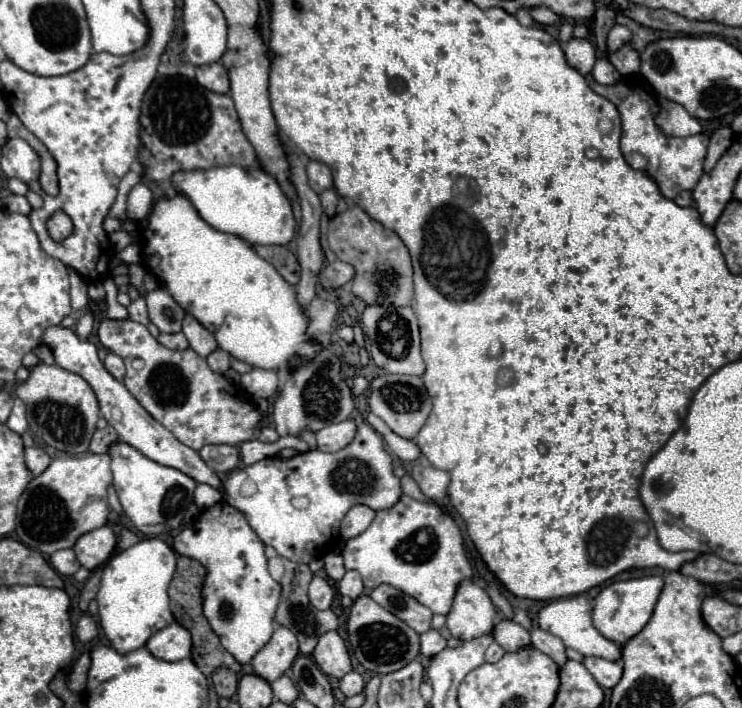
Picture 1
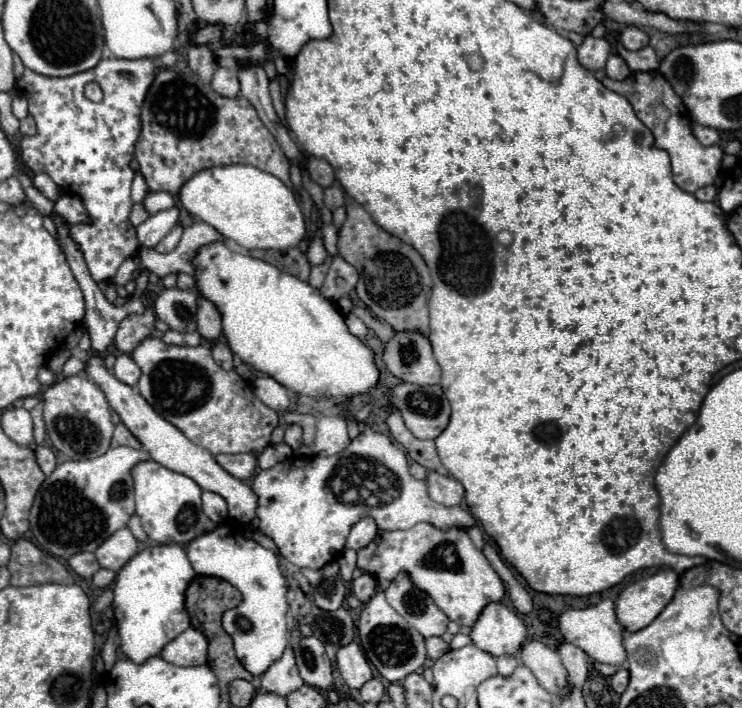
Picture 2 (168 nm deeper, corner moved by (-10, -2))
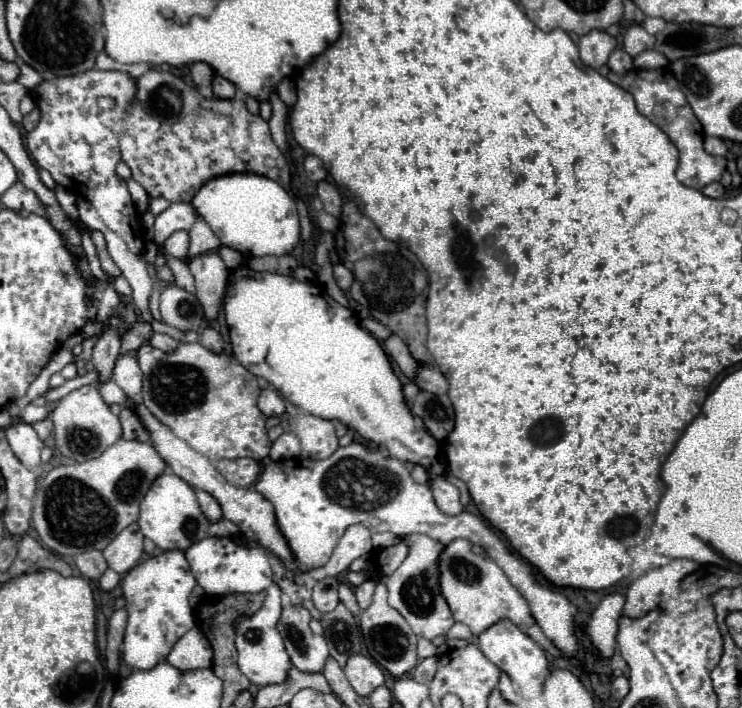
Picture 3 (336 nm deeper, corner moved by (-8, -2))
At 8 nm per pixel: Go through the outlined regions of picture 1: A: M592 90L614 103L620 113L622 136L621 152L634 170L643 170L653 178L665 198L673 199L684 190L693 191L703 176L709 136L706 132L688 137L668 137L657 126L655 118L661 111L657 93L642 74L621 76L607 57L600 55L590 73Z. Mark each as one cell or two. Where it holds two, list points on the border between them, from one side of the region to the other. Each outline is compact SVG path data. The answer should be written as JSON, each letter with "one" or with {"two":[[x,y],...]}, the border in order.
{"A":{"two":[[622,76],[618,81],[610,84],[603,84],[590,79]]}}

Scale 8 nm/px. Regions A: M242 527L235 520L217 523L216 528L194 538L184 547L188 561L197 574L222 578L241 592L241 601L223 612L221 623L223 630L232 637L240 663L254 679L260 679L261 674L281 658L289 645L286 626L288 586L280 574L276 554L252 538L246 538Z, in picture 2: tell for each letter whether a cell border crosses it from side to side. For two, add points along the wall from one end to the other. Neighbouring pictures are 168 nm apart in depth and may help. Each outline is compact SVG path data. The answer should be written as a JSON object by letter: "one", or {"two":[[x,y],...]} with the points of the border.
{"A":"one"}

